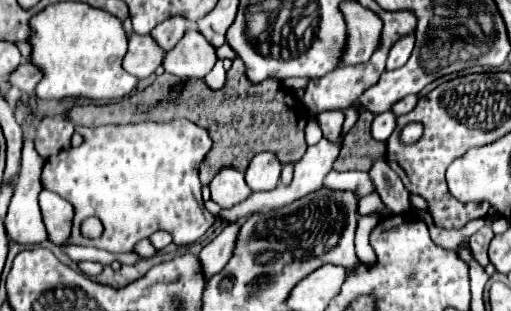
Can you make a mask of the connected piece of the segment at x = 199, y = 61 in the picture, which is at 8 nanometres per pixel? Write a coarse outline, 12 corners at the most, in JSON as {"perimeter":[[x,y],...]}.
{"perimeter":[[198,30],[164,56],[164,70],[178,78],[204,78],[216,48]]}

